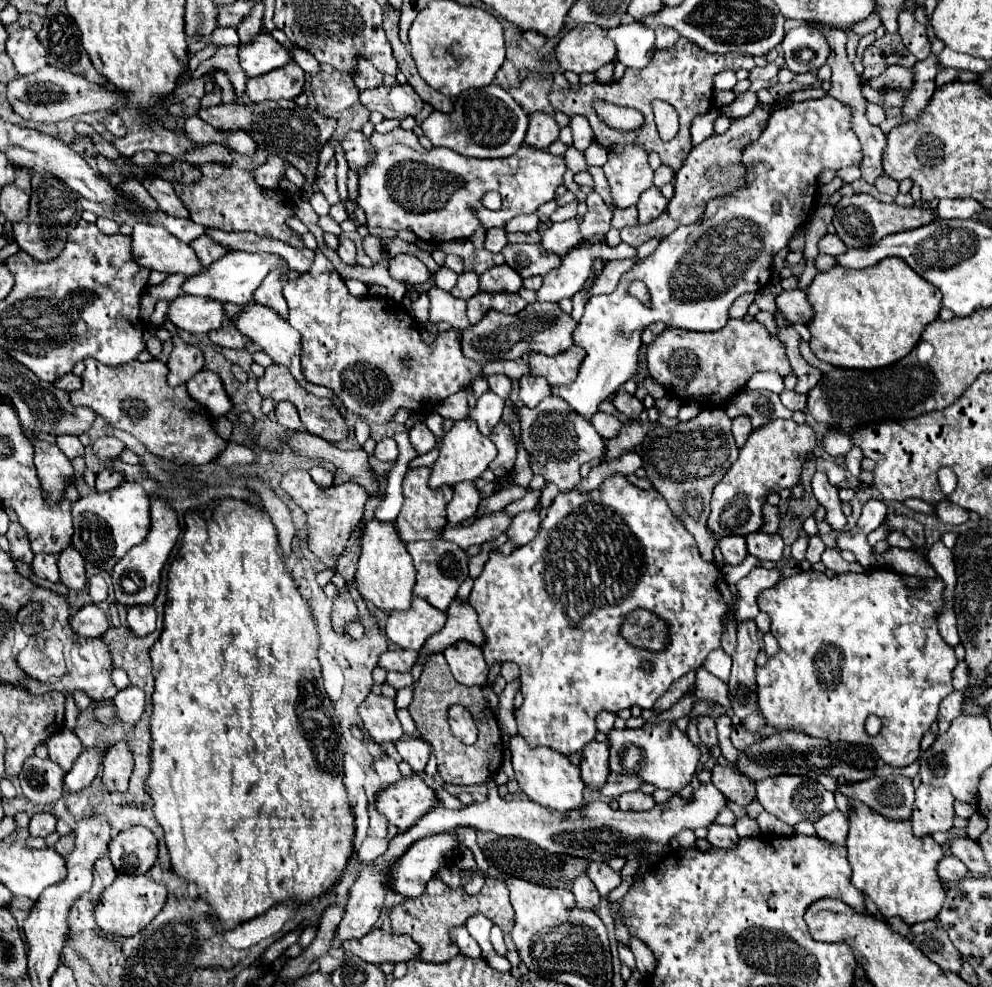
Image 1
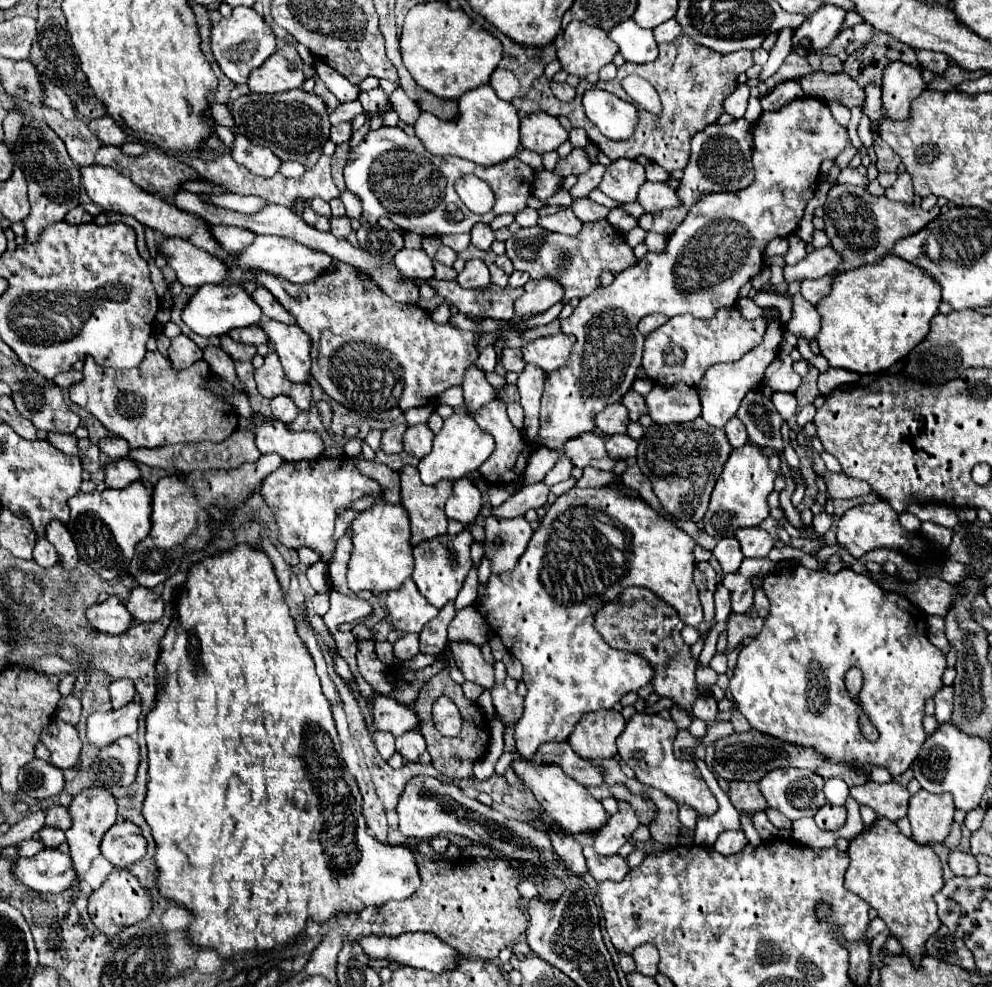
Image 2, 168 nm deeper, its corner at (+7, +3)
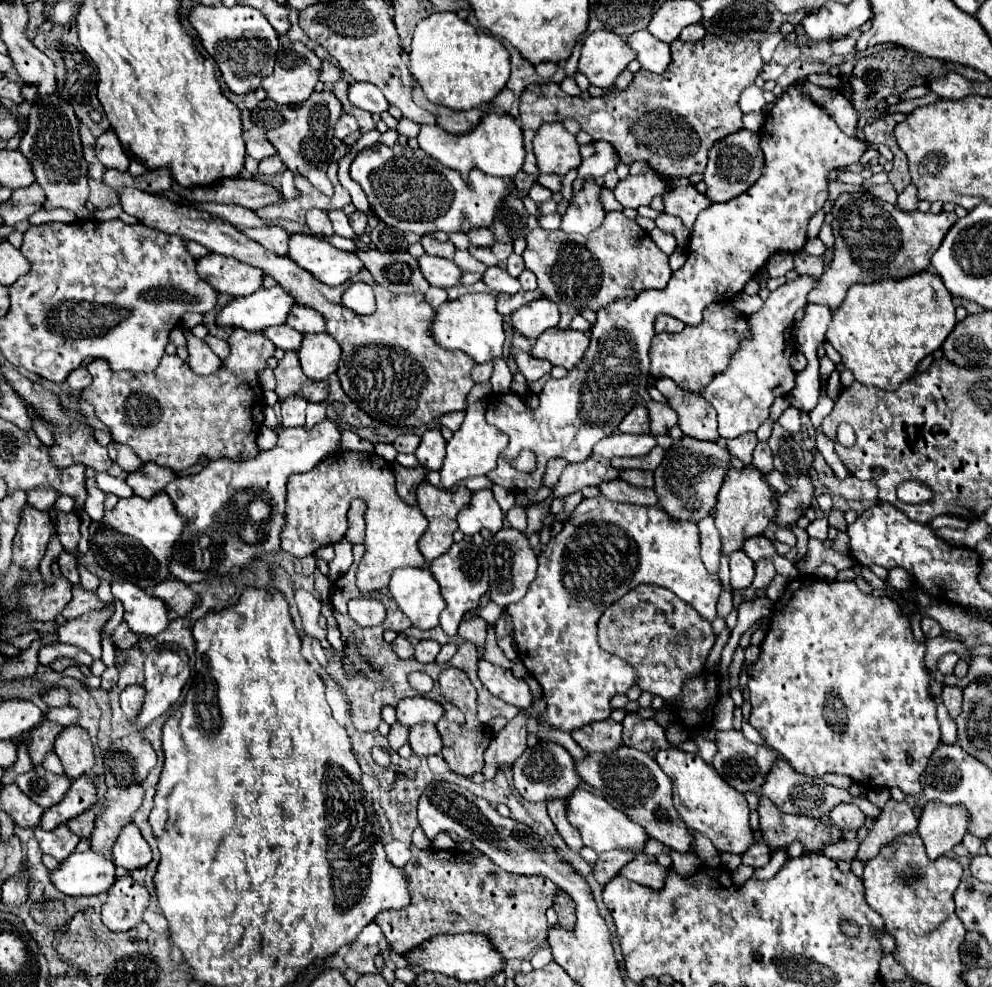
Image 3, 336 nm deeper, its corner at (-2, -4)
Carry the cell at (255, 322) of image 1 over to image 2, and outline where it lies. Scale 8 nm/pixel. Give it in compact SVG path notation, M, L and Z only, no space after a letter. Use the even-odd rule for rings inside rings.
M274 319L260 321L258 325L280 357L286 377L292 383L306 383L310 377L310 337L296 325L286 325Z

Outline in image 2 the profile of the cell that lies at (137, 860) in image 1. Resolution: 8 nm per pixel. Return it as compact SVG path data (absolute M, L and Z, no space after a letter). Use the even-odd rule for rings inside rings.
M132 821L116 823L102 839L102 855L118 869L124 869L146 855L146 839Z

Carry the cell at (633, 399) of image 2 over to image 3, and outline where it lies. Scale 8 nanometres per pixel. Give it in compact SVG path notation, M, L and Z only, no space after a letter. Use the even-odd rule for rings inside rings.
M649 402L647 404L649 408L649 416L651 416L651 432L657 436L657 434L667 434L669 428L677 426L679 422L679 416L677 412L669 406L669 404L659 404L659 402Z

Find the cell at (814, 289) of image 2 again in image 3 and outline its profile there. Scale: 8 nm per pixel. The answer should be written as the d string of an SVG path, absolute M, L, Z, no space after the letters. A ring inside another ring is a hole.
M841 194L833 204L835 256L831 268L819 278L819 284L807 296L809 304L823 304L831 310L839 308L849 286L871 284L877 280L901 280L917 272L925 272L931 254L941 246L947 230L955 224L955 212L905 212L895 204L865 194Z

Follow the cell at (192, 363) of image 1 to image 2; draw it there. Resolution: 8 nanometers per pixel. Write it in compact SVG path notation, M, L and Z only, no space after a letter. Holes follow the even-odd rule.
M178 335L170 343L168 359L170 359L170 363L172 363L174 369L186 369L194 361L202 359L202 349L192 339L188 339L186 335Z

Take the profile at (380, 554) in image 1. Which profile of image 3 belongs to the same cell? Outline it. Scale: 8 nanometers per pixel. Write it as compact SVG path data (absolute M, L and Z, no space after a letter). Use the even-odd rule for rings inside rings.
M337 452L313 470L291 476L287 492L287 526L281 534L281 548L295 558L311 556L317 548L339 542L347 532L347 510L351 500L363 496L363 502L367 504L367 552L357 568L357 586L361 592L367 594L373 590L383 590L397 566L425 566L417 542L427 530L427 518L419 508L407 506L397 496L393 468L381 456L365 452Z

